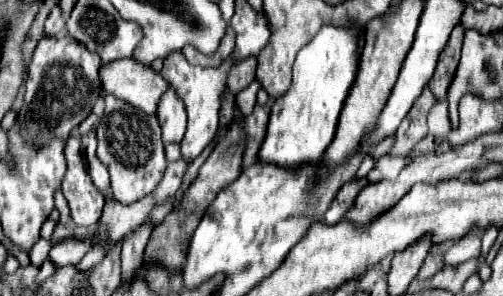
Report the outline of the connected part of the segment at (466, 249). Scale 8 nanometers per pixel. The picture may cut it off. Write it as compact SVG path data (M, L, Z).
M466 236L466 240L458 240L446 254L444 262L450 266L458 266L470 258L478 258L482 248L482 236Z

